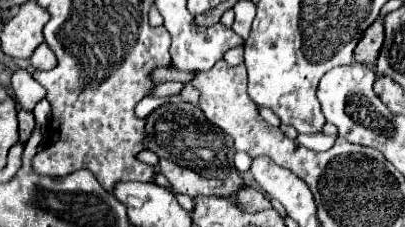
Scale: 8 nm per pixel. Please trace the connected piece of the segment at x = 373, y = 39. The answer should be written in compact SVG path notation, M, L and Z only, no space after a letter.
M377 19L369 29L365 31L365 37L357 43L355 49L355 61L357 63L373 63L379 55L379 49L383 45L383 21Z

